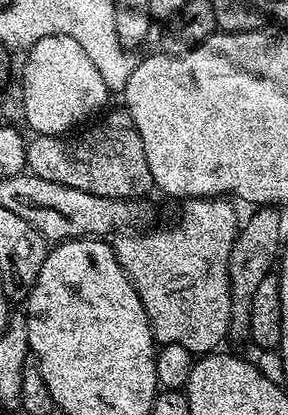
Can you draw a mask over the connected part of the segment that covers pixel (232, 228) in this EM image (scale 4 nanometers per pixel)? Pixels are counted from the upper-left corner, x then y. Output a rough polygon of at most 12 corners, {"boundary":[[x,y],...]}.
{"boundary":[[227,197],[110,245],[157,343],[229,337]]}

